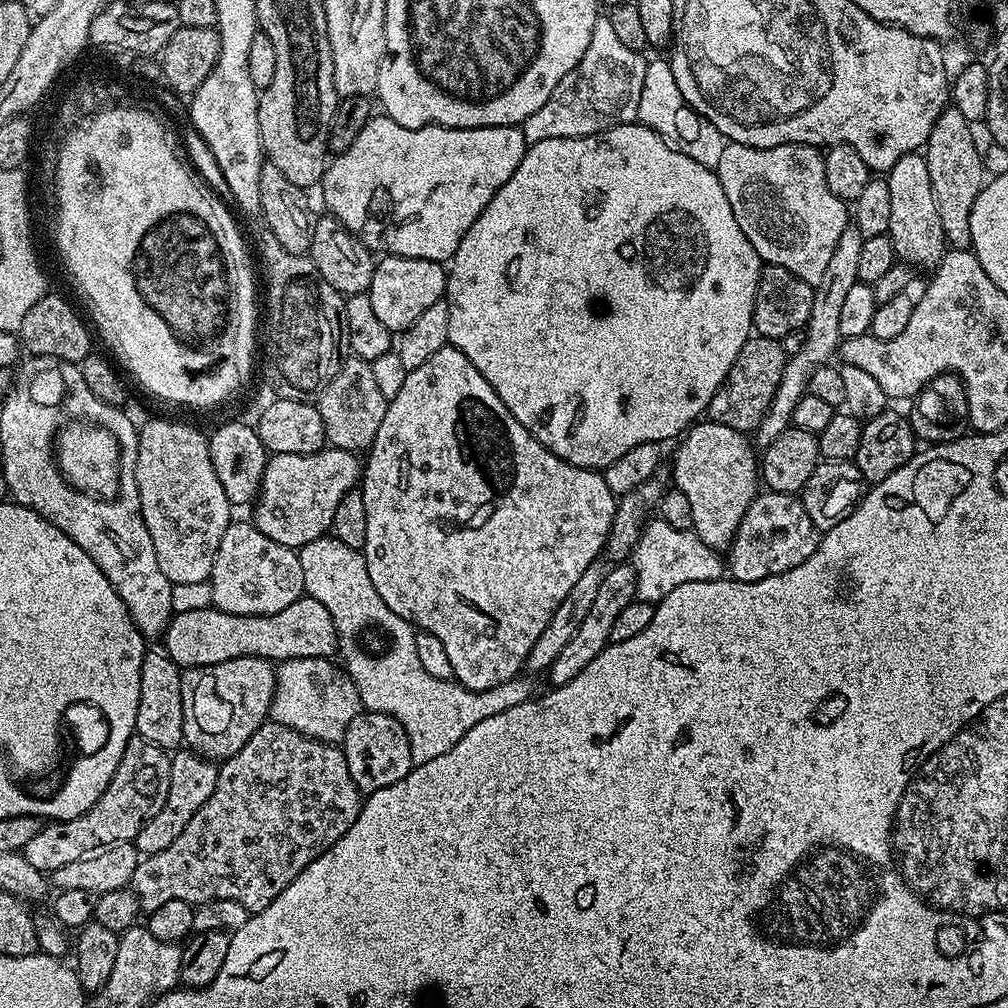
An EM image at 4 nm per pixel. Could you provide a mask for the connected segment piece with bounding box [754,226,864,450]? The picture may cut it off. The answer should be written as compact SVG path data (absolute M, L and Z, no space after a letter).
M854 226L842 230L842 238L838 238L838 246L834 250L834 255L830 257L830 262L826 266L825 272L822 273L822 282L818 282L814 286L812 293L814 306L810 306L810 318L802 332L804 345L797 350L796 356L789 355L787 357L782 382L778 386L762 422L756 427L754 444L757 449L768 448L770 442L774 442L774 438L778 438L778 434L786 431L792 422L794 406L798 406L798 402L808 392L812 369L825 367L831 361L828 359L837 355L842 339L838 330L840 311L842 311L842 305L847 292L850 291L850 286L854 286L858 282L858 261L863 241L864 236Z

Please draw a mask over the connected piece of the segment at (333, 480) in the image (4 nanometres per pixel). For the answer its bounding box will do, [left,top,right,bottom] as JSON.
[250,446,362,548]

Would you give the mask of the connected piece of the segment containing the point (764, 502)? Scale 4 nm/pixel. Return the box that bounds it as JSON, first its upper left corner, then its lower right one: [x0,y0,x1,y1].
[726,491,821,582]

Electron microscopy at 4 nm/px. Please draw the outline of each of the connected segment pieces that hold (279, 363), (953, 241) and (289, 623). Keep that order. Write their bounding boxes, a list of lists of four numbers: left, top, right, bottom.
[[256,231,342,401],[923,107,986,249],[182,594,338,668]]

